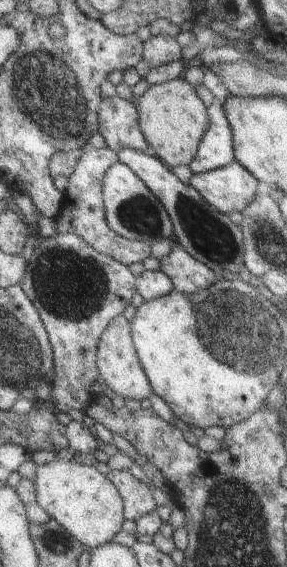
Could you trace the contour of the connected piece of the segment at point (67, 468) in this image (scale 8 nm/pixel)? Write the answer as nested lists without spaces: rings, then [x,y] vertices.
[[[50,461],[37,465],[34,472],[36,504],[84,548],[94,549],[107,543],[121,530],[123,502],[114,485],[90,465],[72,461]]]

